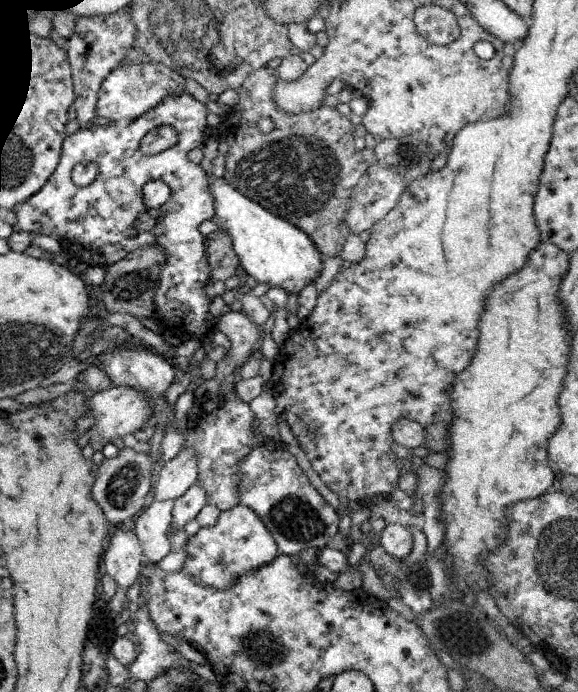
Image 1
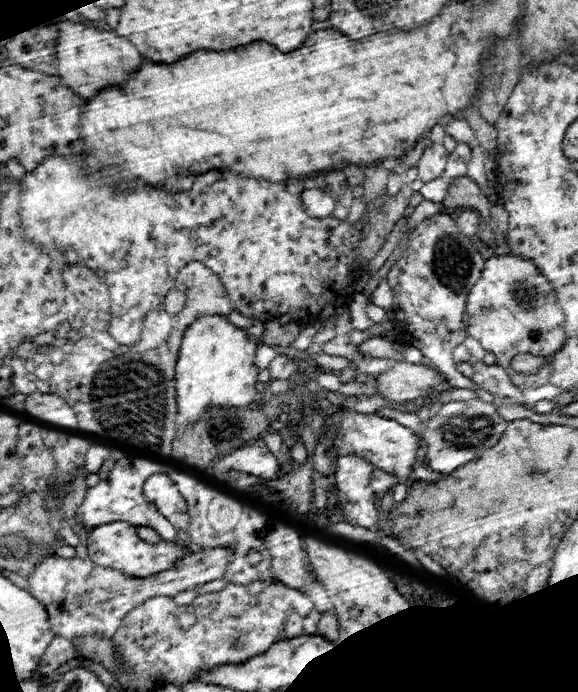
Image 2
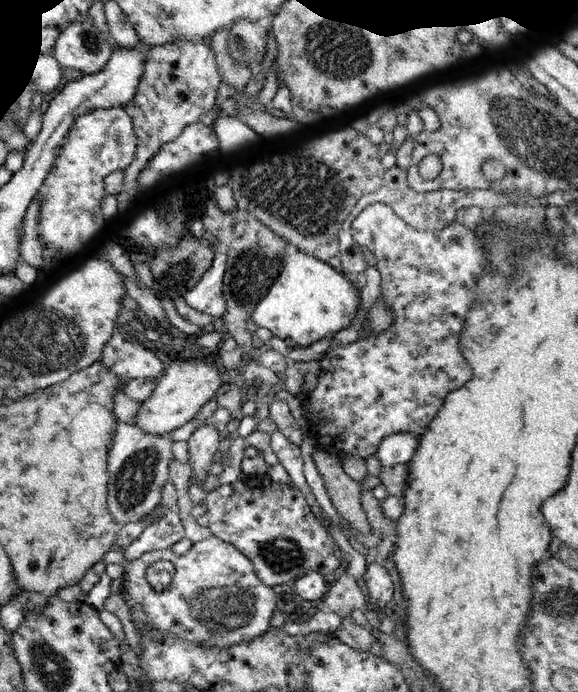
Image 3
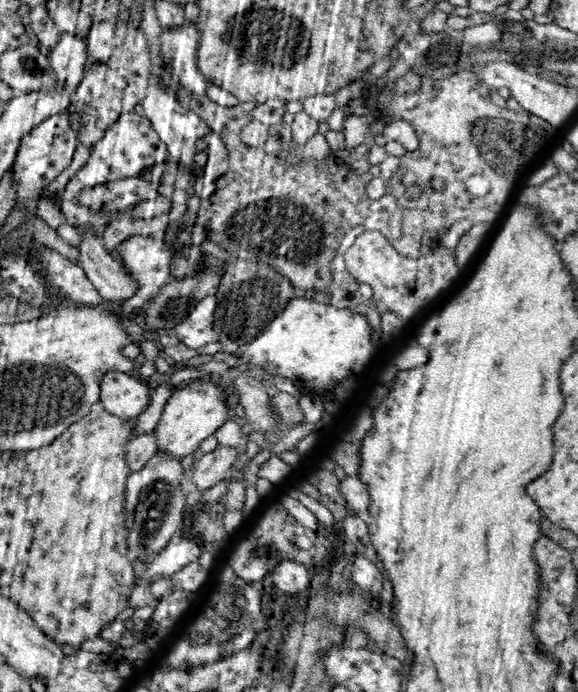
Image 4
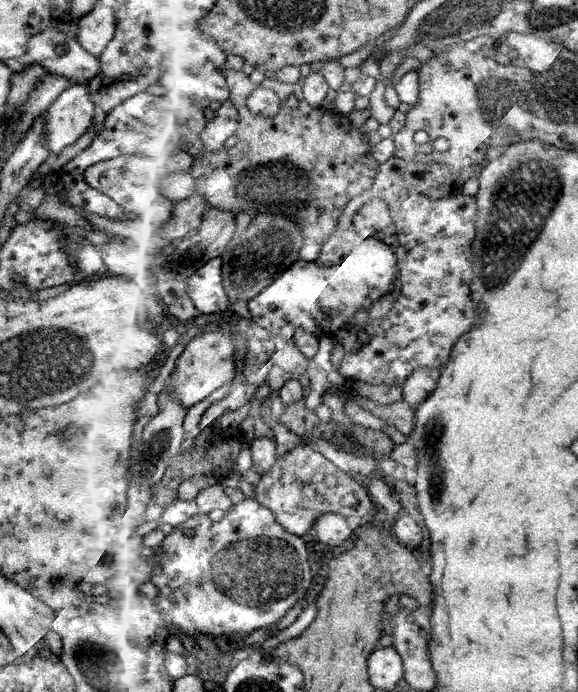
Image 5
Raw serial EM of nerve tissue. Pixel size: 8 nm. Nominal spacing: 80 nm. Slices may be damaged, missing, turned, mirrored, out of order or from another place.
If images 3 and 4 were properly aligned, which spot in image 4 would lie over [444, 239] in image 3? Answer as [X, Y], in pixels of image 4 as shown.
[434, 257]

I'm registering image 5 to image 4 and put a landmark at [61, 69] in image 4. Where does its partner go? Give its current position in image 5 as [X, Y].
[77, 45]

